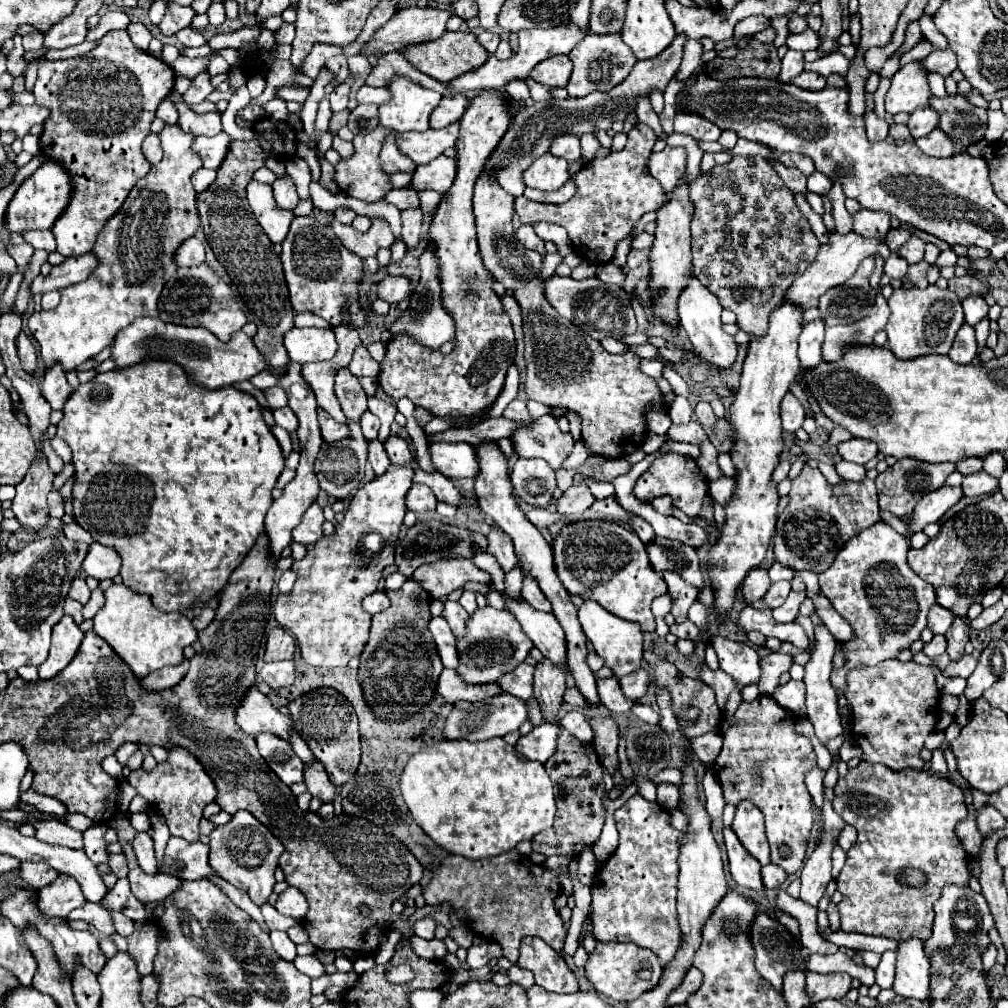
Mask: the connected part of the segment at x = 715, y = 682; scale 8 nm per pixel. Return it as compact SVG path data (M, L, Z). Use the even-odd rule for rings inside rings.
M703 666L701 678L703 678L705 684L709 684L709 686L715 690L717 704L719 704L719 708L723 708L725 702L727 702L727 698L729 698L729 694L731 694L731 690L735 688L735 682L731 680L731 676L723 674L723 670L713 672L713 670L709 670L707 666Z

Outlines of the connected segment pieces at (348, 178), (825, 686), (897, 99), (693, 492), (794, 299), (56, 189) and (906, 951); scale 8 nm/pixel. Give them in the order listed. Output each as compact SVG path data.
M377 126L371 134L365 134L365 136L359 134L353 138L353 146L355 146L353 156L347 160L343 158L335 164L335 182L343 194L365 202L375 202L375 200L381 200L389 190L393 190L391 174L383 172L379 164L379 152L383 148L385 138L387 138L387 132L383 132L383 126Z
M817 624L815 626L815 648L811 650L811 658L805 664L805 686L807 686L807 718L813 722L815 726L815 734L821 742L827 742L829 738L837 738L845 734L845 728L841 724L841 718L837 714L837 694L829 682L829 674L833 668L833 654L835 654L835 646L837 640L833 638L833 634L825 628L825 624Z
M911 62L893 76L891 88L885 96L885 106L889 114L911 114L915 108L927 106L931 96L933 94L927 82L927 68L923 68L921 62Z
M665 452L653 460L653 464L643 472L633 488L635 498L639 500L651 500L657 496L671 496L673 504L683 510L689 518L695 518L703 506L703 500L707 496L707 478L701 474L697 462L691 456L675 454L675 452Z
M837 232L837 234L831 234L831 236L829 236L829 242L819 248L817 258L815 258L815 260L807 266L807 270L793 282L791 290L787 290L785 302L791 302L791 304L799 306L801 310L817 308L821 294L825 294L829 288L835 288L835 286L843 284L845 280L849 280L849 278L855 274L859 262L861 262L863 258L875 254L875 252L881 252L883 258L889 256L889 246L885 244L885 240L873 240L873 238L869 240L869 238L863 238L863 236L855 234L855 232L845 234L845 236L839 234L839 232Z
M47 160L41 164L15 192L9 212L5 216L5 228L9 232L27 232L27 230L47 230L55 220L65 212L69 198L71 198L73 186L71 186L71 174L67 168L55 160Z
M901 940L897 948L897 974L893 990L905 998L927 1000L929 998L929 958L923 952L921 940Z

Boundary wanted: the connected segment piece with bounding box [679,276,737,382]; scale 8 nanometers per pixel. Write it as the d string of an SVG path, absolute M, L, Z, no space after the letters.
M693 276L687 284L687 288L681 292L679 296L679 318L681 318L681 326L685 328L689 342L693 346L695 352L695 364L689 370L691 380L695 382L705 382L711 374L711 368L715 370L727 370L735 364L737 358L737 342L733 336L729 336L723 330L723 322L721 322L721 304L719 300Z

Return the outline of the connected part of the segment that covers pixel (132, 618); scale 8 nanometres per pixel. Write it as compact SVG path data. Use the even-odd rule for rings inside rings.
M125 584L109 586L105 590L105 598L105 606L93 618L93 630L115 650L137 678L145 678L165 666L177 666L183 662L183 650L197 642L199 632L183 612L159 612L151 604L149 596L135 594Z

